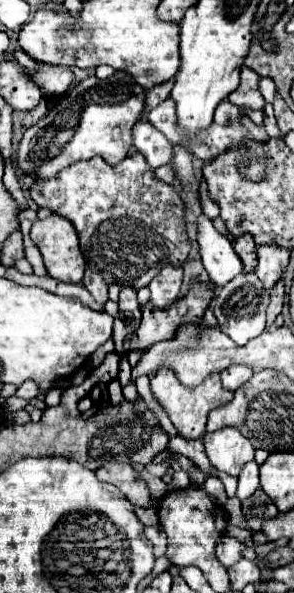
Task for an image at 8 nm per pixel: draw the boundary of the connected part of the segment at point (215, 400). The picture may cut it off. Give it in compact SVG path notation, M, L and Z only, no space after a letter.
M162 367L152 379L150 379L150 387L154 391L154 397L156 401L164 407L164 411L168 413L168 417L172 417L172 423L174 427L186 437L186 439L200 439L204 433L206 433L206 419L208 419L208 413L222 405L224 401L230 401L232 399L232 391L224 389L222 383L220 383L220 375L218 373L212 373L208 375L200 385L196 387L184 387L172 369L166 369Z

